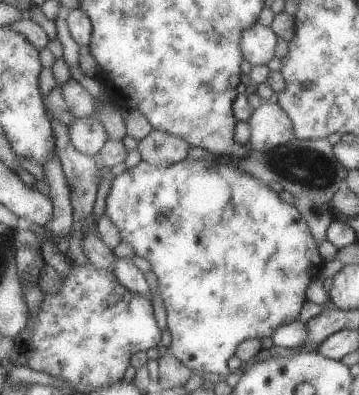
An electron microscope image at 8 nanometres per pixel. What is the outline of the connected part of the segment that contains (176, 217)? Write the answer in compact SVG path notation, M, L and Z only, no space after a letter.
M188 159L179 161L170 167L154 167L148 161L140 161L134 167L126 169L121 175L114 176L111 189L106 197L105 214L118 227L122 241L130 245L135 255L143 257L150 263L150 271L158 278L158 292L162 295L166 307L167 327L170 330L172 344L169 352L181 361L193 373L218 373L222 377L230 375L228 359L234 355L236 347L246 339L263 339L272 337L278 327L288 325L299 319L300 309L307 302L306 290L312 281L320 278L325 266L325 259L320 256L316 239L312 235L307 221L296 206L284 202L279 193L270 185L256 179L234 166L221 165L208 159Z

